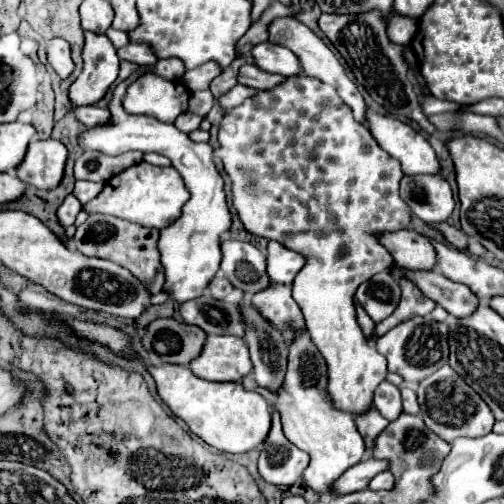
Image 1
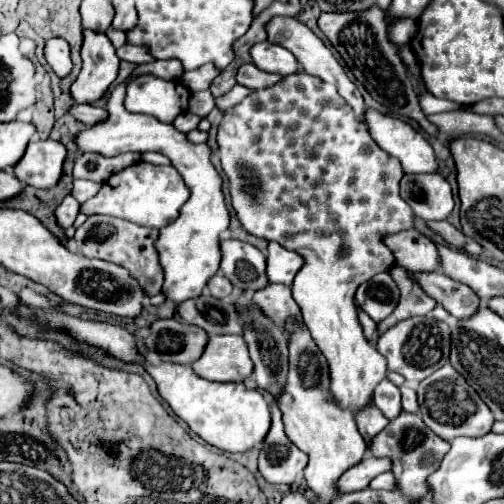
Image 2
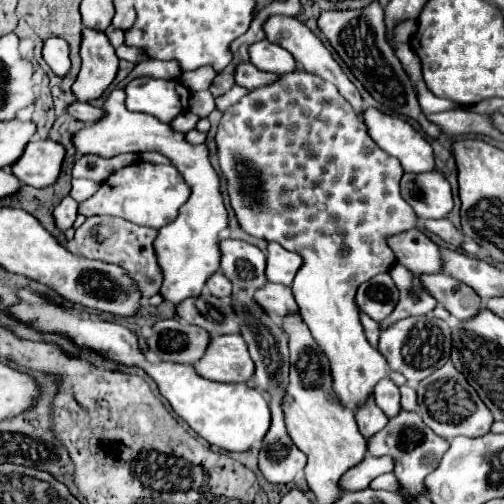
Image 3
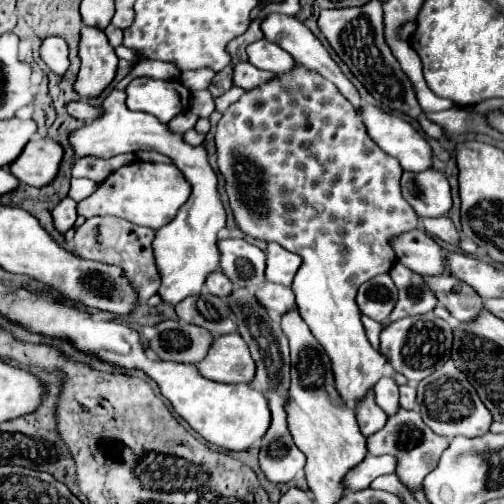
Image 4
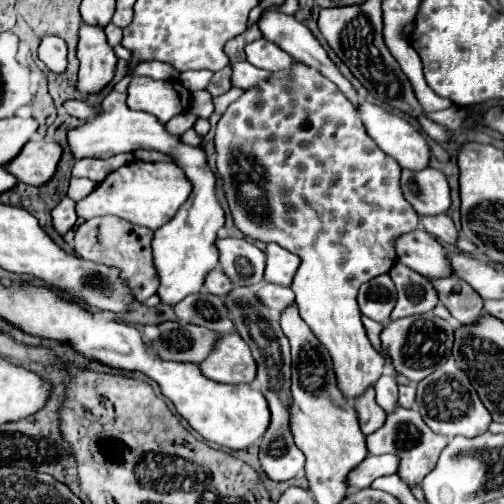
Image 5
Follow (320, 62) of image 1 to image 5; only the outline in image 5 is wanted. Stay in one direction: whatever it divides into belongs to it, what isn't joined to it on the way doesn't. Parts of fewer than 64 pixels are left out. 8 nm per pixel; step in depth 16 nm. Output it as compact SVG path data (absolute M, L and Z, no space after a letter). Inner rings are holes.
M268 12L262 16L260 20L260 30L264 34L264 38L268 42L274 42L276 46L280 46L282 50L286 50L296 62L302 62L302 64L308 64L308 68L316 68L324 78L332 80L340 90L344 90L344 96L348 96L348 100L358 108L360 106L360 98L358 98L358 92L354 90L354 86L344 78L344 74L338 70L338 66L330 60L328 52L322 48L322 44L318 42L318 38L298 20L294 20L294 16L286 16L286 14L280 14L280 12Z

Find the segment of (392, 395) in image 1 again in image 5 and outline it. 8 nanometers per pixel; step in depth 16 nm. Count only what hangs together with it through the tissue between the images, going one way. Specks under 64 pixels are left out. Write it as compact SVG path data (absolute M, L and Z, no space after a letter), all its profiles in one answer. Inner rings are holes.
M384 374L376 382L374 390L376 390L376 402L378 402L378 406L384 412L394 412L396 406L398 406L398 400L396 400L396 396L398 396L398 384L396 384L396 380L390 374Z

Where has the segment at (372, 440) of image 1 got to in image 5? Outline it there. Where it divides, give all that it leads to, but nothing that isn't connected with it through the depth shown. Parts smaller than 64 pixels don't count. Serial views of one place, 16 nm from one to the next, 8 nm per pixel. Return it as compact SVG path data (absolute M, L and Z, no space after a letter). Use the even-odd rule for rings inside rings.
M372 388L364 396L360 396L360 400L358 400L358 404L354 404L354 408L356 408L358 424L360 424L360 430L364 432L364 436L376 432L376 428L380 428L386 420L386 412L378 408Z

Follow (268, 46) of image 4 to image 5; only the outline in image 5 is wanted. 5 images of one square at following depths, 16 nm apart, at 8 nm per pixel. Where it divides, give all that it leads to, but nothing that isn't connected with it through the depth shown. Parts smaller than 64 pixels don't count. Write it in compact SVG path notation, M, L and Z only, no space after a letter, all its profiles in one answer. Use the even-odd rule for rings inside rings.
M264 38L248 44L246 56L248 56L250 64L254 64L256 68L262 68L262 70L268 70L268 72L288 70L294 64L294 60L292 60L292 56L288 56L288 52L284 52L282 48L276 48L276 44L272 44Z

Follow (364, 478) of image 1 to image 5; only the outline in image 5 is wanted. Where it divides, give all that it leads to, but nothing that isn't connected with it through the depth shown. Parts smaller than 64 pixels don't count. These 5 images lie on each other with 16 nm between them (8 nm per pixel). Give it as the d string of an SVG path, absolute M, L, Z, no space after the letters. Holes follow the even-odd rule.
M368 454L364 462L360 462L350 474L348 474L348 486L354 490L368 488L376 478L394 474L398 468L398 458L392 454L382 454L382 456L372 456Z

